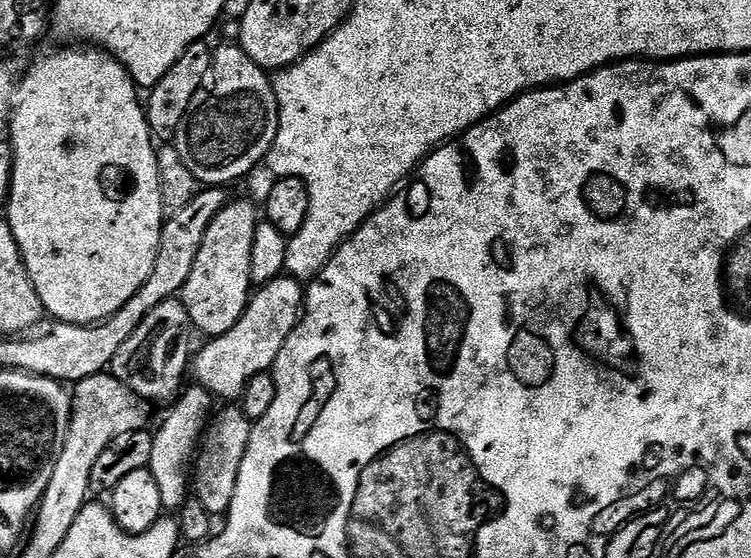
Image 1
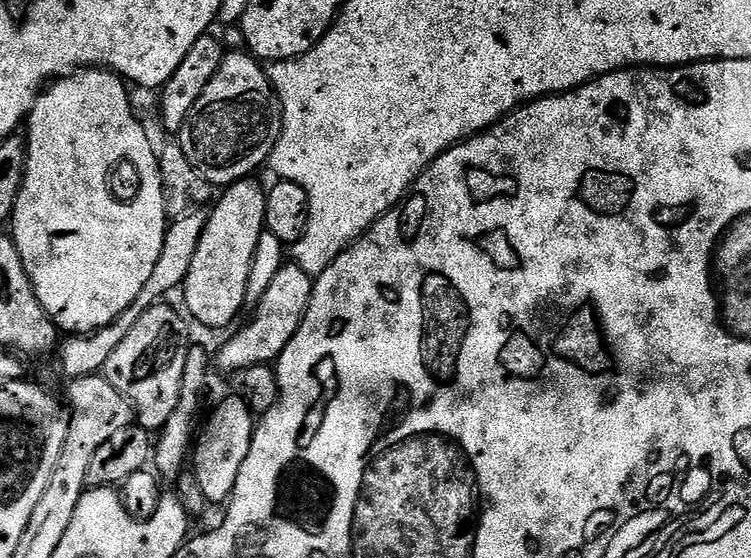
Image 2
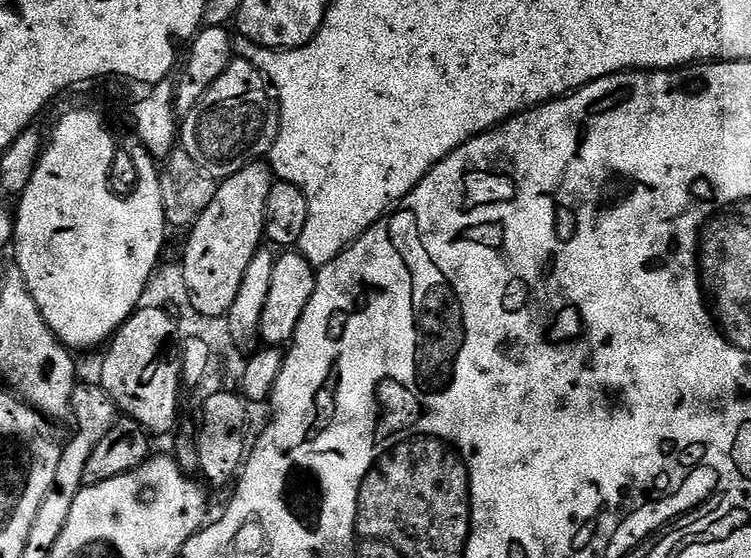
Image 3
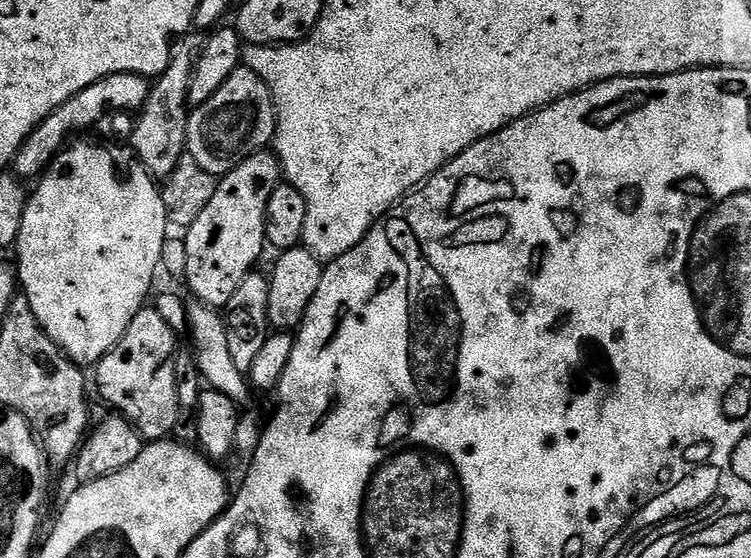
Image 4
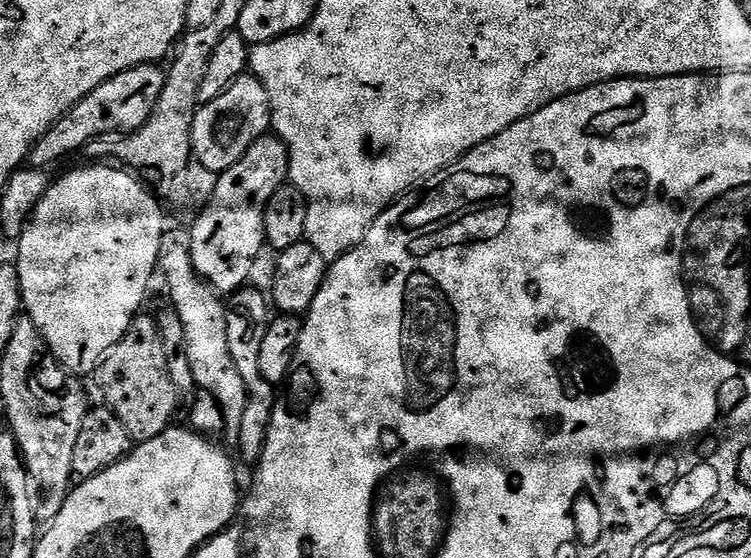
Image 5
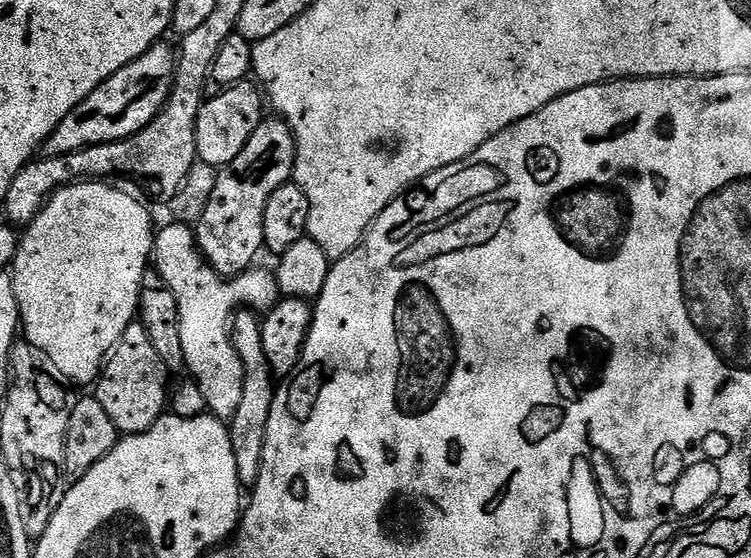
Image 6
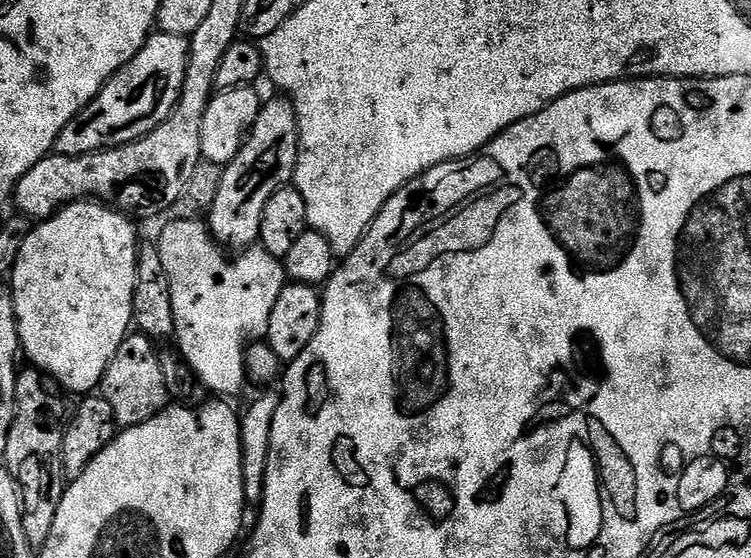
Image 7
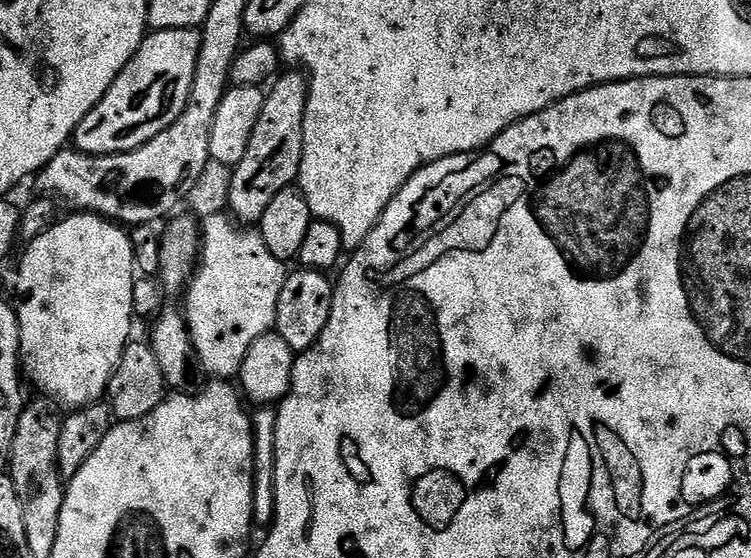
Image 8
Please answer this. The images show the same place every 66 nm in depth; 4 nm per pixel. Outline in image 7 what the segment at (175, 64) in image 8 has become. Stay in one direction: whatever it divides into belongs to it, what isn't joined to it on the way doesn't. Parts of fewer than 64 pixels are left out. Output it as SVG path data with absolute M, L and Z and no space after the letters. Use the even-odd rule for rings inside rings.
M162 31L149 36L142 50L106 81L102 91L73 120L66 122L66 130L62 130L56 139L55 151L61 156L81 156L129 144L150 134L150 130L174 110L182 94L188 65L188 42L187 36Z

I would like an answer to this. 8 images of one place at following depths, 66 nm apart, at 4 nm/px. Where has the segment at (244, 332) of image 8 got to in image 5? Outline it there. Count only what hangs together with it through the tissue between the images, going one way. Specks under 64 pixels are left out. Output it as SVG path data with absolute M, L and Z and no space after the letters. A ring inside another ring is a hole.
M165 231L160 247L158 272L161 277L164 275L164 284L172 291L171 307L175 308L178 318L182 318L182 326L186 330L186 354L190 358L190 370L194 370L194 382L197 389L209 391L217 400L221 414L224 415L223 435L228 435L230 441L236 442L238 441L238 430L242 430L242 414L246 410L248 391L246 382L242 382L242 378L234 366L234 358L230 358L230 346L226 346L225 301L213 292L194 270L192 255L188 253L188 240L185 233L183 236L180 232Z

